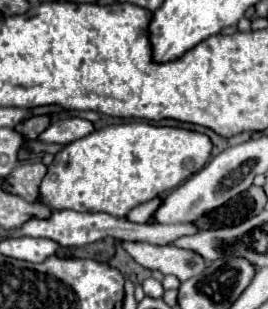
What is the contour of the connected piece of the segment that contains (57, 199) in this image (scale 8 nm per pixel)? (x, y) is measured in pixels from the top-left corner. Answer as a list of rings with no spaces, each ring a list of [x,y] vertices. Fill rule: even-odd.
[[[149,122],[111,124],[67,144],[55,156],[55,162],[49,166],[49,172],[41,182],[41,198],[47,200],[51,208],[69,208],[77,212],[105,212],[115,218],[123,218],[131,208],[167,194],[187,178],[197,174],[209,160],[211,148],[213,144],[207,134],[193,132],[187,128],[155,126]]]

